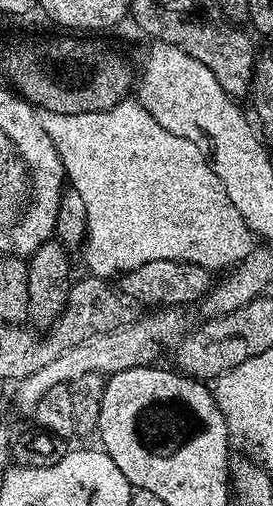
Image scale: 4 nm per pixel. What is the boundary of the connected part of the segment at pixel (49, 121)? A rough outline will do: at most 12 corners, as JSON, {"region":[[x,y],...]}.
{"region":[[141,103],[48,111],[87,272],[230,269],[256,246]]}

